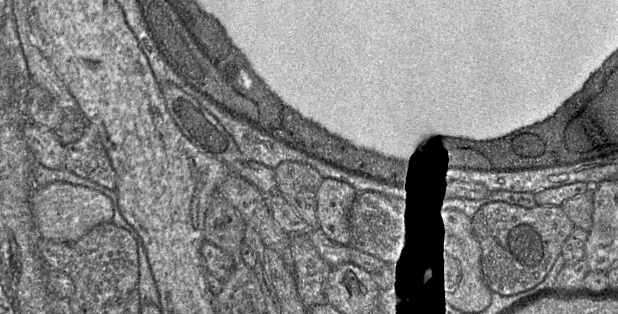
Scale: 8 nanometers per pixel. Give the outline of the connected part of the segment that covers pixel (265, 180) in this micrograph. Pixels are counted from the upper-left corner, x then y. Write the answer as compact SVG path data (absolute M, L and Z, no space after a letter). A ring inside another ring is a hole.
M173 83L162 85L162 93L166 100L167 110L183 135L200 151L225 163L232 172L252 183L264 195L277 193L277 180L274 169L246 159L240 152L232 136L217 118L206 109L195 97L183 91Z

